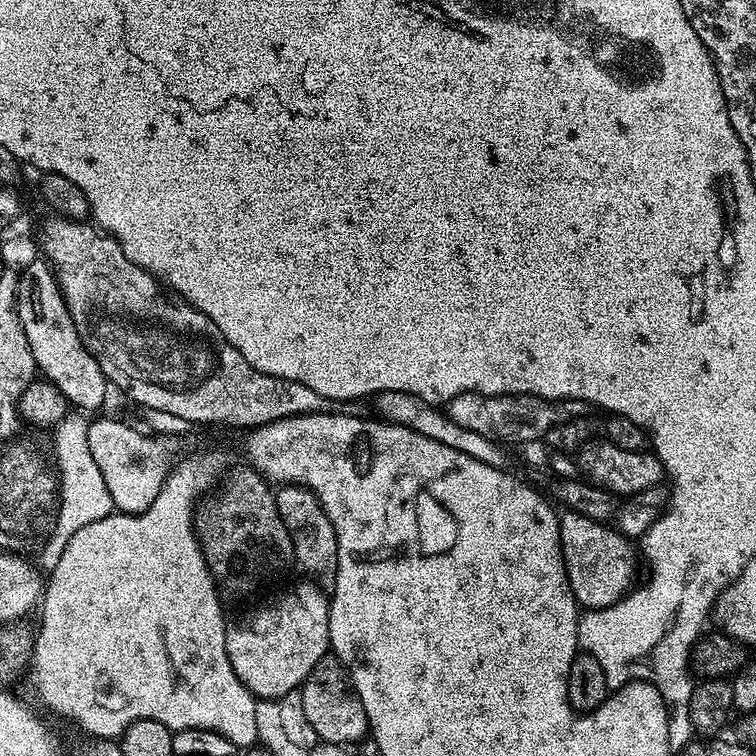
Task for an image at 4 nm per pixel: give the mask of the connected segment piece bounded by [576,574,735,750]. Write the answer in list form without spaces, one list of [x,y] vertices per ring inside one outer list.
[[[654,574],[654,578],[646,578],[641,588],[640,585],[633,587],[610,610],[588,610],[576,621],[579,651],[588,652],[598,661],[598,666],[602,666],[609,689],[623,689],[620,688],[623,684],[624,687],[631,685],[633,680],[639,678],[651,682],[662,694],[664,704],[668,707],[669,749],[682,749],[694,739],[690,718],[690,694],[694,687],[694,680],[690,675],[690,657],[693,646],[705,631],[704,623],[710,620],[717,596],[726,585],[734,582],[733,576],[712,576],[712,584],[684,584],[682,576],[672,576],[672,580],[658,580]]]

